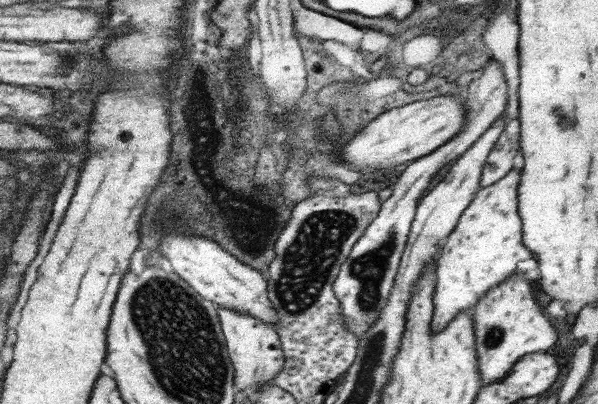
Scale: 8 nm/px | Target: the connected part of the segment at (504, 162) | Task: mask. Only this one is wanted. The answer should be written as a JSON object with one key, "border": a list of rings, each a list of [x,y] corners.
{"border":[[[504,130],[484,166],[484,173],[481,177],[482,182],[480,182],[481,188],[498,183],[500,179],[506,177],[512,171],[514,157],[516,157],[518,150],[518,145],[512,141],[510,133]]]}

